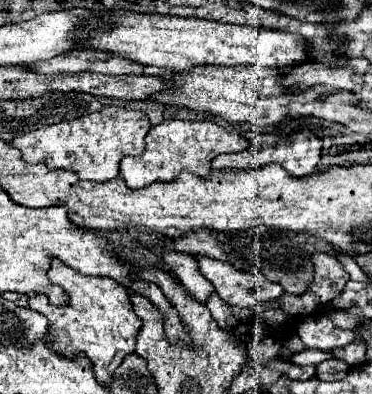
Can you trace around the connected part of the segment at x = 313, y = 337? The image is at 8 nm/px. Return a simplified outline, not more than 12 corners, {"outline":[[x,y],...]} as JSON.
{"outline":[[326,317],[298,323],[306,349],[332,353],[356,339]]}

